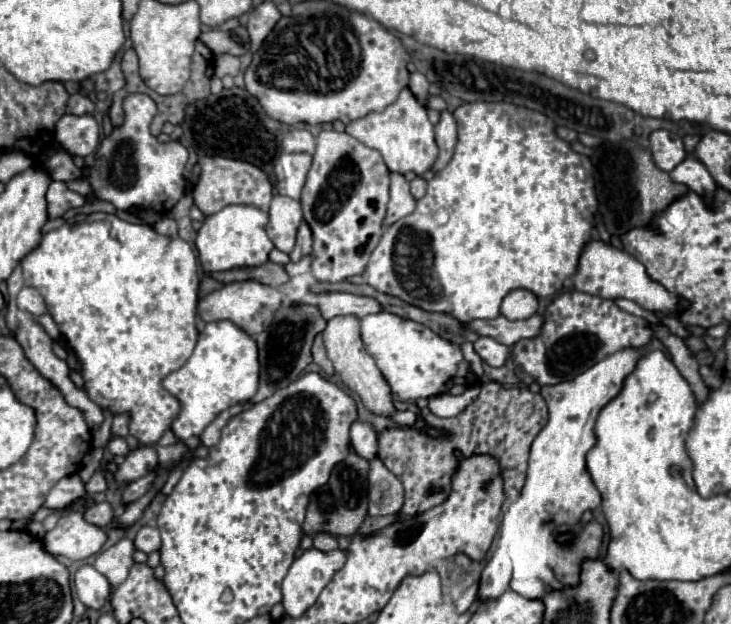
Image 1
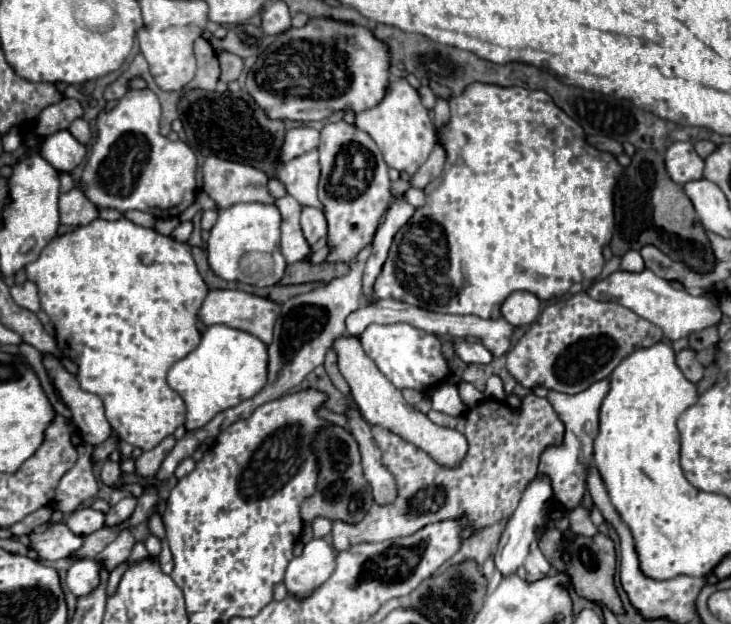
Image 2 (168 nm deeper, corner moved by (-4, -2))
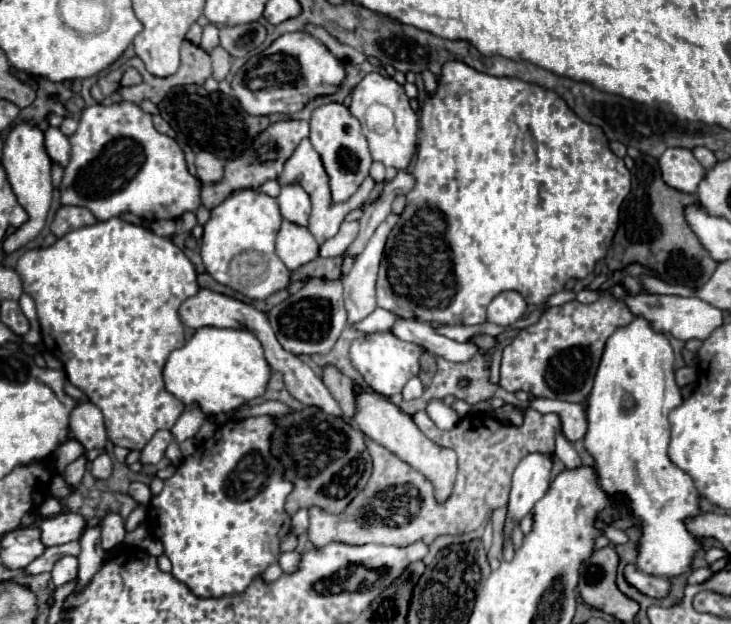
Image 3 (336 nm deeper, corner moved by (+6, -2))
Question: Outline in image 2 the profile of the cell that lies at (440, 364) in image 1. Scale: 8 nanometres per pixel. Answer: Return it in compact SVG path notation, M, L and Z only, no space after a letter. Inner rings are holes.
M394 323L394 325L370 325L360 335L362 347L366 355L378 365L378 369L398 387L398 389L416 389L416 391L430 391L440 387L450 369L442 355L442 343L436 335L428 331L416 329L408 323Z

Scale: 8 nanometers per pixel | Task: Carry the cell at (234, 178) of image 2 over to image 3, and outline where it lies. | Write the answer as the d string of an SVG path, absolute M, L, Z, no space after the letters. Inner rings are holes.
M208 151L196 153L194 165L196 165L196 173L198 173L198 177L200 177L202 183L216 183L216 181L222 179L224 165L212 153L208 153Z

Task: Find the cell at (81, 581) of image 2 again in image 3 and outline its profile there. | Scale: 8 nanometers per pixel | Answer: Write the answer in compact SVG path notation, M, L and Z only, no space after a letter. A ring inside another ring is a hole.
M66 555L66 557L60 557L56 563L54 563L54 569L52 569L52 581L56 587L68 583L70 579L74 579L78 575L78 559L72 557L72 555Z

